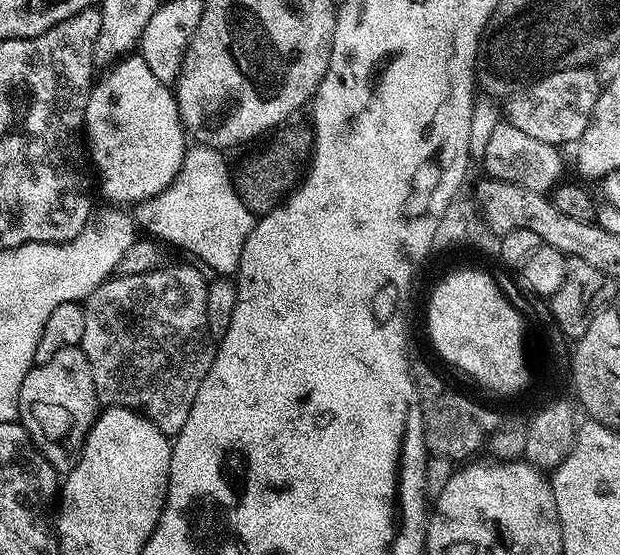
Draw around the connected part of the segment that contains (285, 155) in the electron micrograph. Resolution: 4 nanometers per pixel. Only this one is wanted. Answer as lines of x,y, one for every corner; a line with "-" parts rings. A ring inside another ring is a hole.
309,124
293,125
279,128
276,133
278,138
271,145
264,146
259,153
252,154
243,163
242,174
239,177
237,174
236,189
241,194
241,198
250,206
251,212
255,215
271,213
276,206
281,205
298,188
300,182
303,180
304,174
307,172
314,152
314,130

